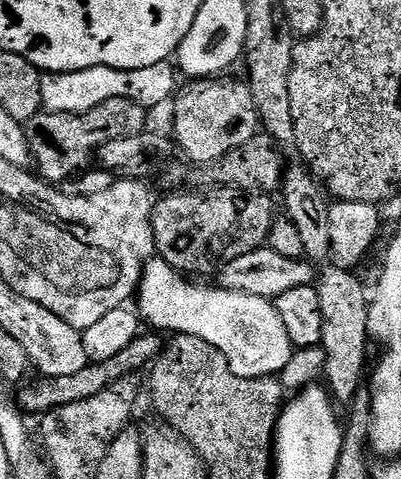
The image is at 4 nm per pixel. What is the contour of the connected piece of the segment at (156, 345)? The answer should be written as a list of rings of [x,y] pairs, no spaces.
[[[158,333],[139,334],[138,338],[132,340],[128,349],[120,349],[116,357],[108,357],[108,361],[99,363],[87,362],[80,373],[72,373],[69,377],[38,377],[35,383],[27,382],[22,392],[17,392],[16,402],[23,412],[35,417],[41,416],[48,411],[55,411],[57,407],[73,405],[76,401],[88,401],[88,397],[96,397],[96,393],[104,393],[108,385],[116,385],[116,381],[135,376],[138,370],[149,368],[154,360],[162,354],[164,339]]]

